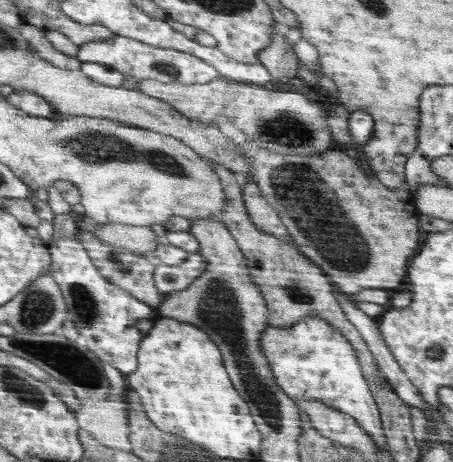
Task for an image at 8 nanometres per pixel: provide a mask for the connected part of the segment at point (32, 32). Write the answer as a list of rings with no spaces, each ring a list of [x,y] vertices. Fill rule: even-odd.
[[[20,23],[19,28],[21,34],[29,41],[31,47],[36,53],[47,60],[47,63],[54,64],[55,67],[61,67],[69,70],[80,70],[80,62],[75,57],[69,57],[60,51],[57,51],[50,43],[44,38],[45,30],[31,26],[29,24]]]

